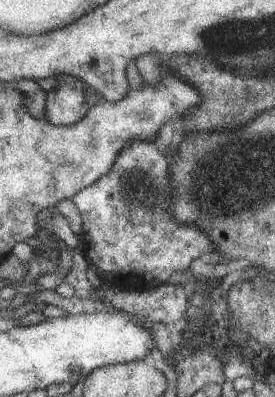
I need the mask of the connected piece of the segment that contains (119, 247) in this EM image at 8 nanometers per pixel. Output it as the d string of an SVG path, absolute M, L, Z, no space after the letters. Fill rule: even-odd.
M134 141L126 147L112 169L106 175L100 175L94 185L78 191L70 197L82 219L81 246L89 265L95 265L106 279L104 283L124 289L156 289L169 282L174 271L189 272L194 259L205 253L215 253L212 239L192 223L180 223L174 219L170 207L174 201L172 195L172 177L170 161L160 152L158 145L146 141Z

